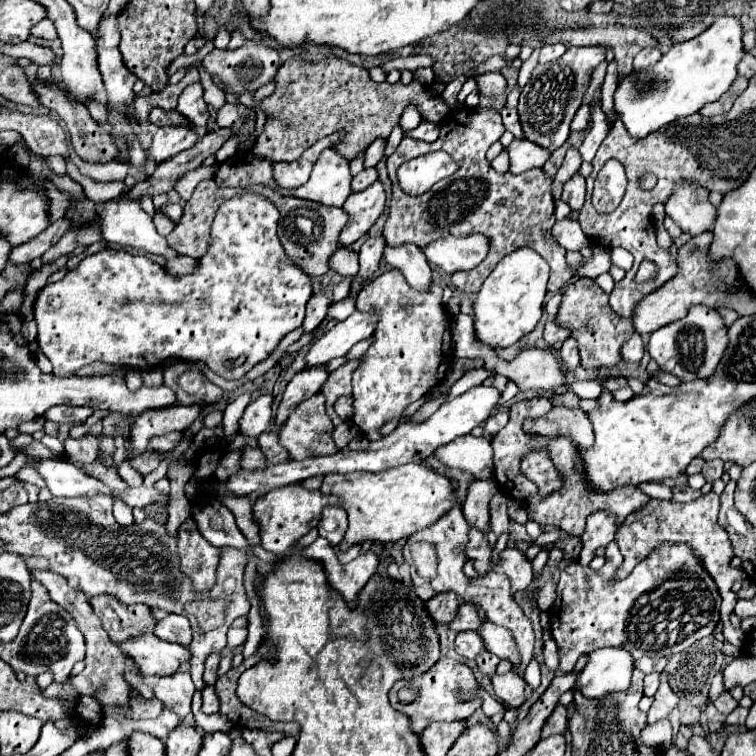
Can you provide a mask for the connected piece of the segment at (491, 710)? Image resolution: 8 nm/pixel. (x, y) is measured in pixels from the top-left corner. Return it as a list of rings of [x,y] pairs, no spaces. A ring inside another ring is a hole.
[[[480,687],[480,690],[478,691],[478,695],[482,699],[482,705],[481,708],[486,714],[486,716],[491,717],[498,713],[504,713],[505,708],[500,704],[496,698],[491,696],[488,692],[486,692],[482,687]]]

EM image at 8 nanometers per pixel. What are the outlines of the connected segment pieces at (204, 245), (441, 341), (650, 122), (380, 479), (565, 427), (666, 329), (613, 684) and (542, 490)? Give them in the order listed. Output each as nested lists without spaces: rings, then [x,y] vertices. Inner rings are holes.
[[[204,180],[198,184],[198,188],[194,190],[192,198],[186,202],[184,206],[184,214],[178,220],[176,228],[166,236],[168,246],[174,246],[174,250],[178,250],[178,254],[182,256],[192,256],[192,258],[202,258],[208,250],[208,242],[210,242],[210,226],[214,220],[214,214],[218,210],[218,206],[222,202],[226,202],[228,198],[232,198],[238,192],[238,188],[218,188],[214,180]]]
[[[388,270],[380,274],[372,284],[366,284],[356,298],[356,308],[364,312],[378,312],[378,326],[374,332],[374,342],[370,344],[368,352],[360,360],[360,366],[352,374],[352,422],[368,440],[378,440],[382,438],[380,428],[386,422],[398,418],[408,404],[426,396],[444,380],[450,364],[448,352],[452,348],[452,324],[442,304],[442,286],[438,282],[432,282],[428,292],[418,292],[404,280],[402,272],[398,270]]]
[[[722,16],[714,26],[710,26],[710,30],[702,32],[694,40],[674,44],[650,74],[648,70],[634,70],[632,76],[624,76],[614,92],[614,110],[628,134],[632,134],[634,140],[642,140],[646,134],[654,134],[678,118],[700,112],[704,104],[716,102],[736,78],[736,66],[742,56],[742,24],[734,16]]]
[[[404,464],[378,474],[328,474],[324,476],[320,492],[342,498],[344,510],[348,514],[348,530],[344,540],[340,542],[342,552],[366,540],[388,544],[408,538],[414,532],[434,524],[446,510],[452,508],[454,500],[450,480],[442,474],[432,472],[424,464]]]
[[[552,406],[552,410],[542,418],[526,422],[526,434],[528,436],[538,434],[538,436],[550,436],[550,438],[568,436],[574,442],[578,442],[578,446],[594,444],[592,424],[588,422],[586,412],[578,408],[572,410],[566,406]]]
[[[692,306],[682,320],[676,320],[652,332],[646,350],[664,372],[674,374],[682,382],[692,382],[696,378],[710,378],[710,374],[714,374],[726,350],[728,342],[726,332],[728,328],[724,326],[724,320],[716,310],[708,306]]]
[[[602,648],[588,654],[584,670],[578,674],[574,690],[586,698],[600,698],[630,686],[634,660],[622,648]]]
[[[546,450],[528,452],[521,461],[520,470],[538,486],[540,498],[546,498],[546,494],[560,490],[564,484]]]

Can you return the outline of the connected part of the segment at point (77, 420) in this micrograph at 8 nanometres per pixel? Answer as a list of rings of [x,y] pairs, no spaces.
[[[56,406],[44,414],[46,420],[58,422],[58,424],[84,424],[88,416],[92,416],[90,408],[70,408],[70,406],[60,406],[60,408]]]

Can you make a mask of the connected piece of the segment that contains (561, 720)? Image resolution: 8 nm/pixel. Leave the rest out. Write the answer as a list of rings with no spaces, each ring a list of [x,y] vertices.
[[[556,706],[554,712],[548,716],[544,728],[542,728],[542,738],[548,738],[552,734],[564,734],[568,726],[568,714],[566,714],[566,708],[564,706]]]

